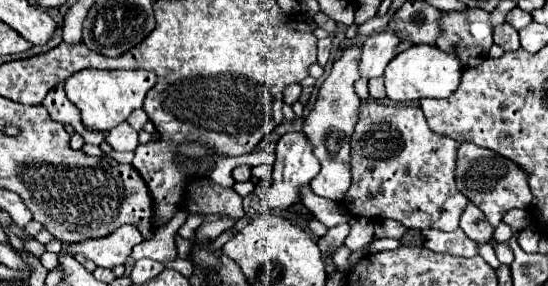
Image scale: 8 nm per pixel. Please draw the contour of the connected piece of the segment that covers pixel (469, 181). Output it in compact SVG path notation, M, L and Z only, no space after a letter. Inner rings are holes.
M463 142L457 154L457 170L455 180L459 192L463 192L475 206L481 208L487 222L497 228L503 216L513 208L529 208L531 204L531 190L527 186L527 172L519 170L515 162L495 154L493 150L481 148L477 144Z

